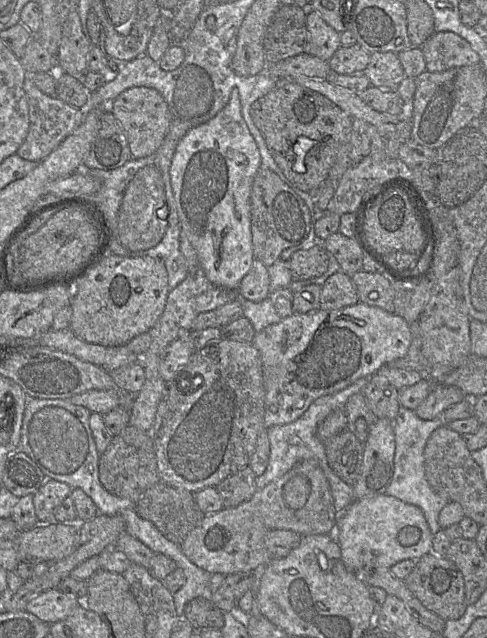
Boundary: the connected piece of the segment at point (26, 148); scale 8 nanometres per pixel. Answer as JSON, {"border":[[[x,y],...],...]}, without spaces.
{"border":[[[27,72],[24,91],[27,95],[29,130],[16,154],[24,160],[39,163],[82,124],[85,112],[66,104],[56,97],[42,93],[32,81],[32,76]]]}

